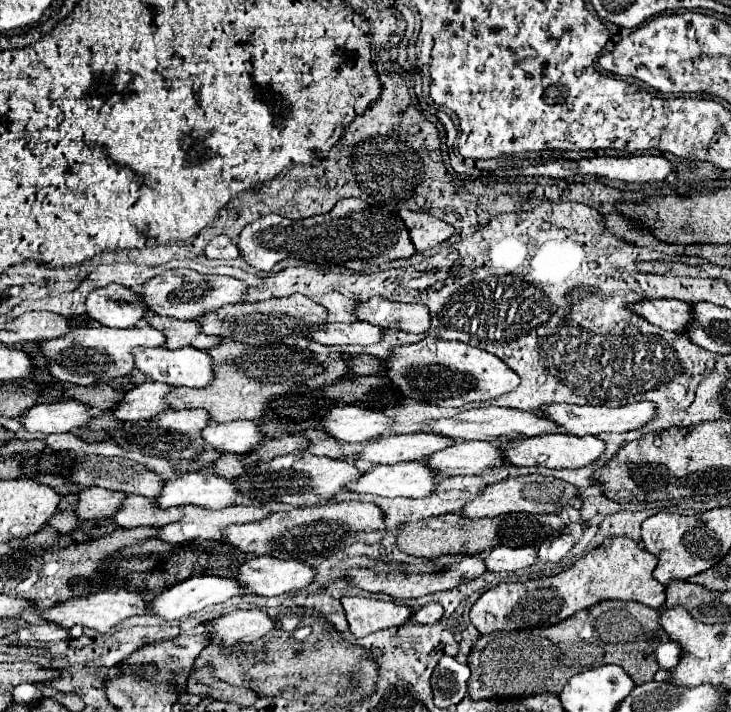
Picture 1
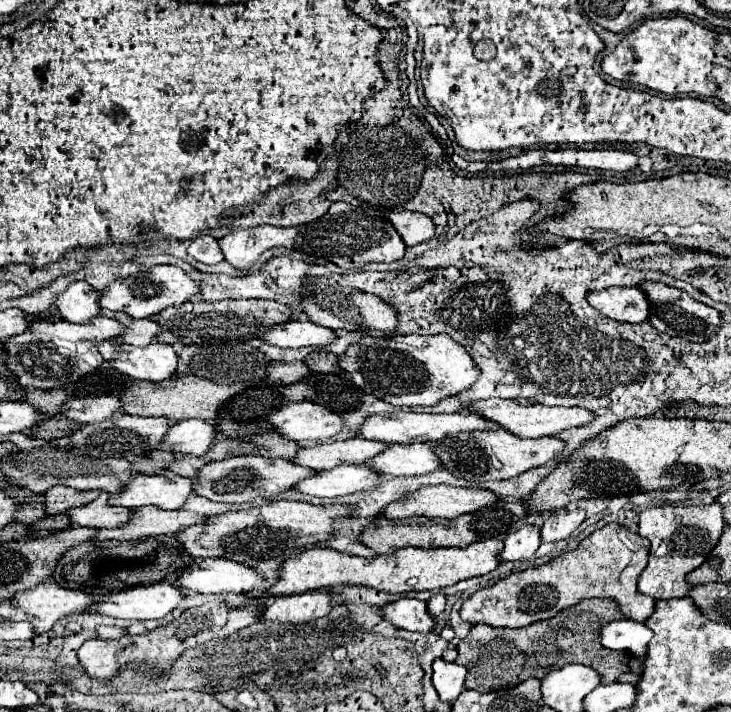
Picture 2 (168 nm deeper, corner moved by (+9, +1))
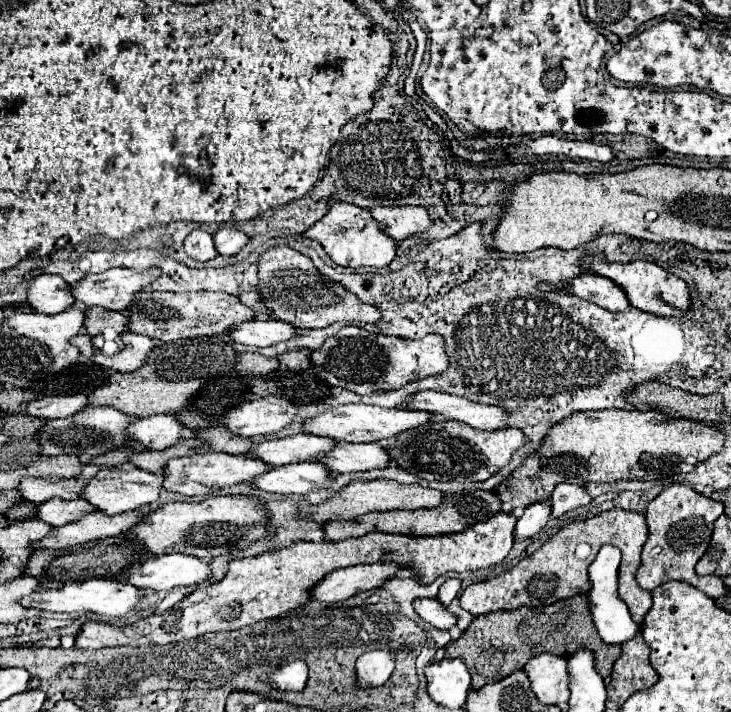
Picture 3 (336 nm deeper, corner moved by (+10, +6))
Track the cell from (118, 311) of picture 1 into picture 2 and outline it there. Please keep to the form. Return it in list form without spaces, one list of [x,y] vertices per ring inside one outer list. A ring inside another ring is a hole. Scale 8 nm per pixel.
[[[73,281],[63,293],[59,293],[53,303],[61,317],[71,323],[87,323],[99,313],[99,295],[83,281]]]

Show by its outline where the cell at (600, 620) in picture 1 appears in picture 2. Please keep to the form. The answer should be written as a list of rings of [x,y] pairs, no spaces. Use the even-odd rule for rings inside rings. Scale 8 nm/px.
[[[583,599],[577,605],[573,605],[569,609],[563,609],[555,617],[545,619],[545,621],[537,621],[529,627],[495,629],[491,625],[479,623],[479,625],[471,627],[471,631],[467,633],[467,637],[463,641],[459,641],[459,645],[457,645],[459,655],[457,655],[455,661],[459,665],[467,667],[465,687],[475,689],[479,693],[499,691],[499,687],[507,689],[507,687],[513,687],[513,685],[529,679],[529,677],[543,679],[551,669],[557,669],[557,667],[563,667],[563,665],[569,665],[569,663],[583,663],[587,667],[593,667],[599,673],[603,683],[613,683],[621,673],[627,673],[627,669],[629,669],[629,659],[623,659],[621,651],[607,651],[601,645],[601,633],[599,631],[605,623],[609,623],[613,619],[625,619],[623,613],[617,609],[613,599]]]

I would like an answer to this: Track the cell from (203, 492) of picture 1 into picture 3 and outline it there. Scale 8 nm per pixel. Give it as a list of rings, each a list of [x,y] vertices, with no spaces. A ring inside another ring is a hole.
[[[122,464],[110,470],[100,470],[92,480],[88,480],[84,488],[84,498],[102,512],[120,514],[156,502],[160,498],[162,484],[164,484],[164,474],[152,474],[142,468],[136,468],[134,464]]]

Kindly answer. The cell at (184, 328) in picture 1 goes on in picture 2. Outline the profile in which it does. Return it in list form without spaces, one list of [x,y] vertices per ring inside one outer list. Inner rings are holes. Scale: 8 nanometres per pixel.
[[[115,313],[115,319],[121,321],[121,325],[125,325],[125,333],[121,333],[119,339],[135,347],[145,347],[153,343],[153,337],[161,331],[161,327],[151,319],[133,319],[125,313]]]

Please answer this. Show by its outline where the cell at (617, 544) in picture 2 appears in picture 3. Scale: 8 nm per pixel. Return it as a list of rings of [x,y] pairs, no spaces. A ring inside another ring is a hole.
[[[620,508],[602,512],[584,522],[574,522],[564,530],[560,530],[558,534],[554,534],[550,542],[546,542],[532,556],[518,562],[506,574],[468,586],[460,596],[460,606],[468,610],[472,616],[480,616],[498,610],[514,610],[520,606],[540,608],[554,604],[556,600],[572,598],[576,594],[588,594],[588,590],[592,588],[592,582],[588,580],[588,566],[594,562],[598,550],[604,544],[610,544],[622,552],[622,562],[618,568],[618,596],[628,604],[632,620],[636,624],[642,624],[646,612],[652,606],[652,596],[638,586],[634,574],[640,566],[640,552],[642,546],[646,544],[646,538],[648,538],[648,528],[644,514]]]

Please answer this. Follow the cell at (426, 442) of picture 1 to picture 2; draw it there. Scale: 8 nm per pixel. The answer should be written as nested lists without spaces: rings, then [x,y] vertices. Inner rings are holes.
[[[355,437],[347,441],[301,447],[291,461],[297,465],[309,467],[313,471],[323,471],[323,469],[333,469],[337,465],[359,465],[361,461],[375,457],[387,447],[389,445],[381,441],[365,441],[361,437]]]

